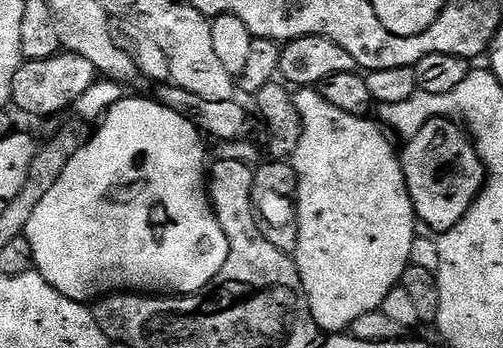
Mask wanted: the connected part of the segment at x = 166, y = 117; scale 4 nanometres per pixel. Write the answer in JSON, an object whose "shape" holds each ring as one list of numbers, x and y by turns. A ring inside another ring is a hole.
{"shape":[[123,97,110,108,97,124,98,132,64,165,60,181,44,193,44,201,36,205,26,226,24,238,32,245,37,272,48,285,77,303,89,304,115,293,197,295,209,287,228,261,230,246,210,206,203,132,194,128,193,118,150,99]]}

